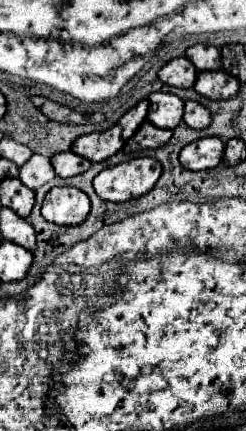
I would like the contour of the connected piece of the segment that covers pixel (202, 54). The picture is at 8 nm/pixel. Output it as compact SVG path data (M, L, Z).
M193 45L187 49L187 59L199 71L217 71L221 69L221 53L213 45Z

